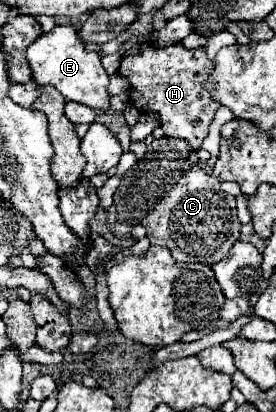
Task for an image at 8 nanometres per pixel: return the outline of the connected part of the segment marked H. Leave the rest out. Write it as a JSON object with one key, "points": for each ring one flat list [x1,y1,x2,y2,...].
{"points":[[172,44,168,48,146,46,142,54,124,56,120,62,120,74,132,84,130,98,134,106,148,106,148,110,140,112,156,112,160,116,160,126,164,134,188,140,192,150,200,150,204,138,208,136,208,128,214,120,214,114,220,108,202,86,202,82,208,80,210,70,212,60,208,60,204,48,186,50,180,44]]}

